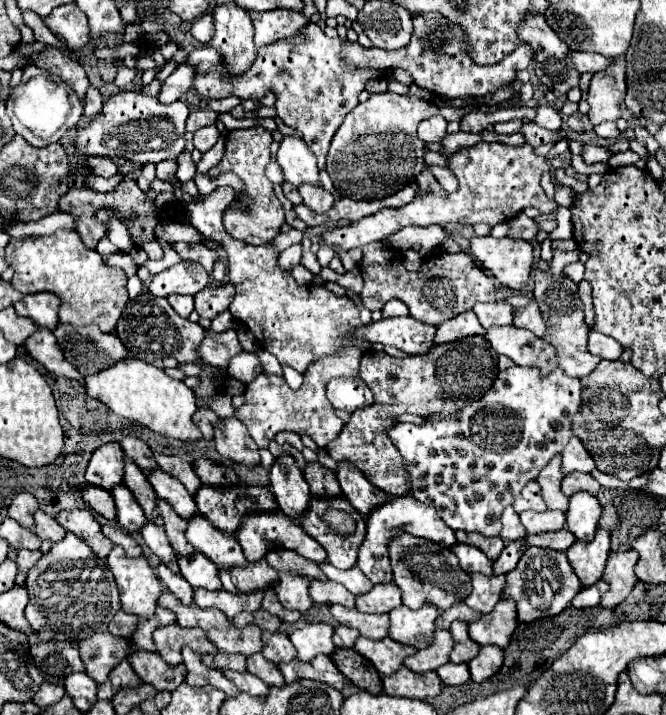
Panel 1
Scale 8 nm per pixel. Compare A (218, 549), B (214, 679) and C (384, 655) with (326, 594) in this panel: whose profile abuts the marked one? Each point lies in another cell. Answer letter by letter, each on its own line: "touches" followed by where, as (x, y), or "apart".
A: apart
B: apart
C: apart

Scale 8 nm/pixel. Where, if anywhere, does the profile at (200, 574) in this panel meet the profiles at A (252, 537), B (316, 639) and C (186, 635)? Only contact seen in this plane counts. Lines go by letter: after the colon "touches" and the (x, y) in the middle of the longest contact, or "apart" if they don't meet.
A: apart
B: apart
C: apart

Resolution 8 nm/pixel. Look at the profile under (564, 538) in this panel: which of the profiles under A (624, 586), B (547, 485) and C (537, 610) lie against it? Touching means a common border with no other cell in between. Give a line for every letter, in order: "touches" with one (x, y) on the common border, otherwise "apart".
A: apart
B: apart
C: touches (546, 548)

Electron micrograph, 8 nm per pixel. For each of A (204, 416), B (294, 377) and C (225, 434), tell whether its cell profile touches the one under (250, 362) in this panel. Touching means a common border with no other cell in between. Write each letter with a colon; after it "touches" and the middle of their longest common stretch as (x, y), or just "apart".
A: apart
B: apart
C: apart

